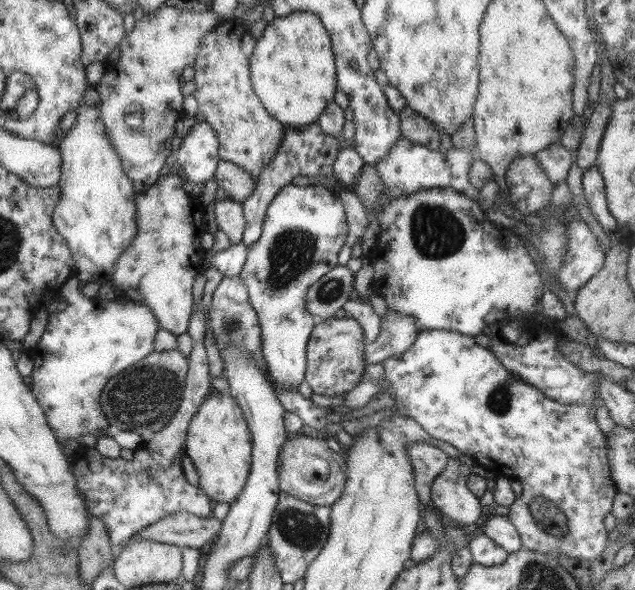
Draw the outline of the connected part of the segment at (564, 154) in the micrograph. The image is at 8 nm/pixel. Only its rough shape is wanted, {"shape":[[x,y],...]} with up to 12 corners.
{"shape":[[559,142],[534,154],[549,182],[565,181],[572,153]]}

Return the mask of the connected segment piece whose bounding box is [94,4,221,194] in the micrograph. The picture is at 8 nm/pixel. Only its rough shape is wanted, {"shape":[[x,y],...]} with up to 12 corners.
{"shape":[[161,5],[94,87],[134,194],[184,116],[179,76],[213,11]]}

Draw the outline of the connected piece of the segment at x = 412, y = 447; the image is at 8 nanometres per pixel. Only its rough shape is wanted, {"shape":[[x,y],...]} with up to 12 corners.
{"shape":[[423,442],[406,448],[421,509],[449,453]]}

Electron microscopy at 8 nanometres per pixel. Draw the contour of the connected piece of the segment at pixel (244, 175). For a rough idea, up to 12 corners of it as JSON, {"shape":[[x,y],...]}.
{"shape":[[220,160],[214,179],[221,196],[243,203],[254,180],[241,166]]}

